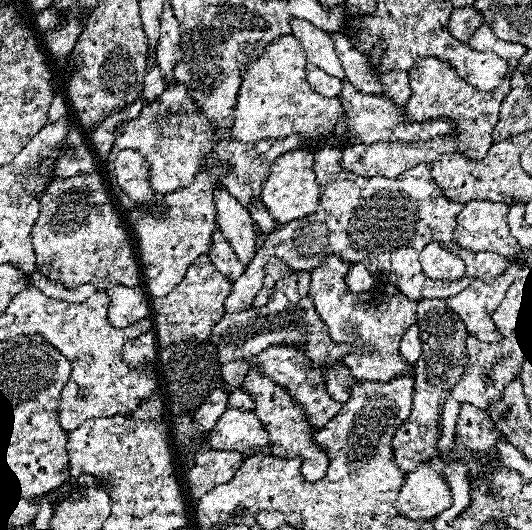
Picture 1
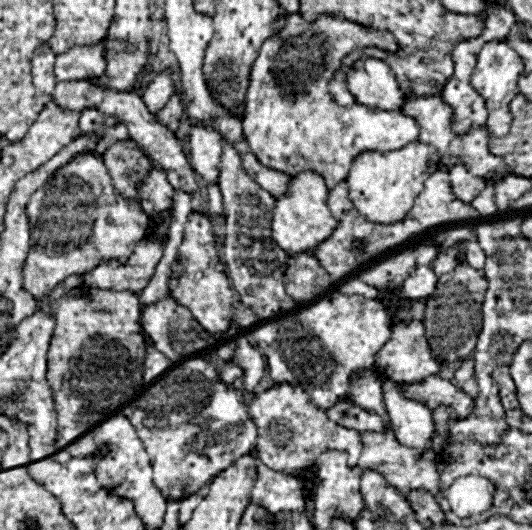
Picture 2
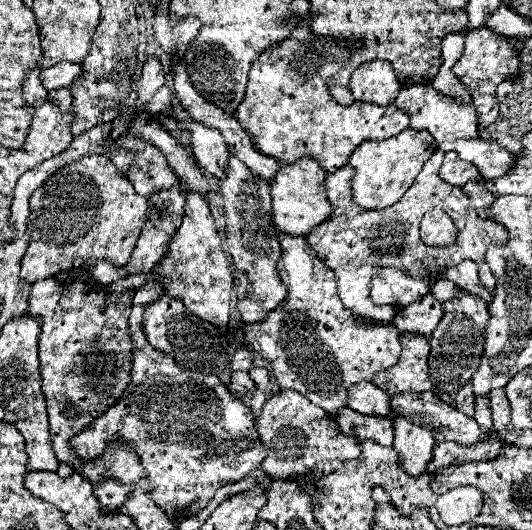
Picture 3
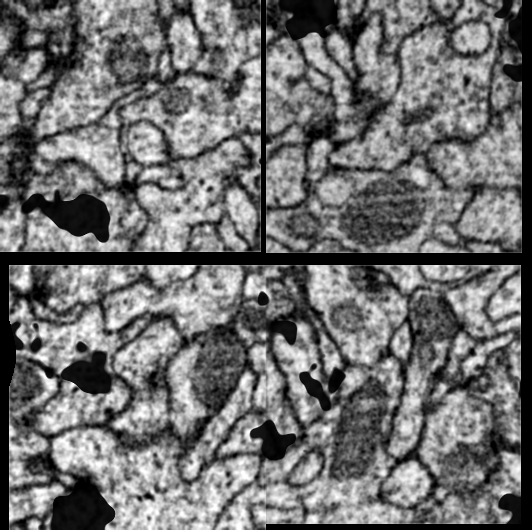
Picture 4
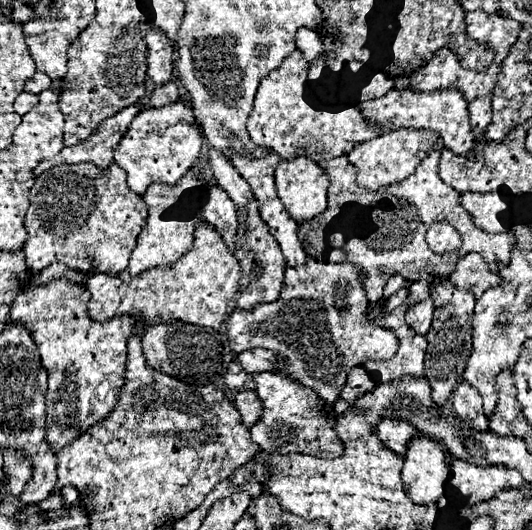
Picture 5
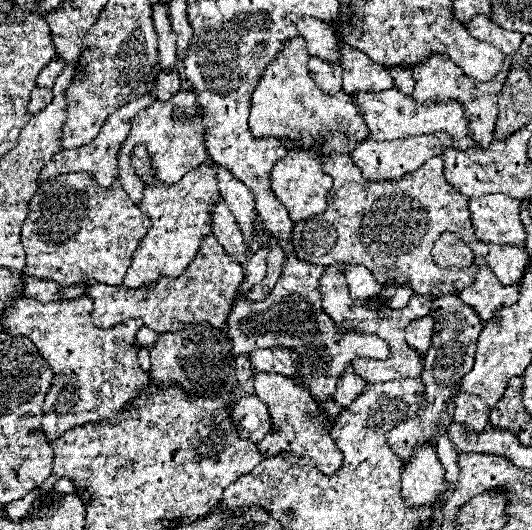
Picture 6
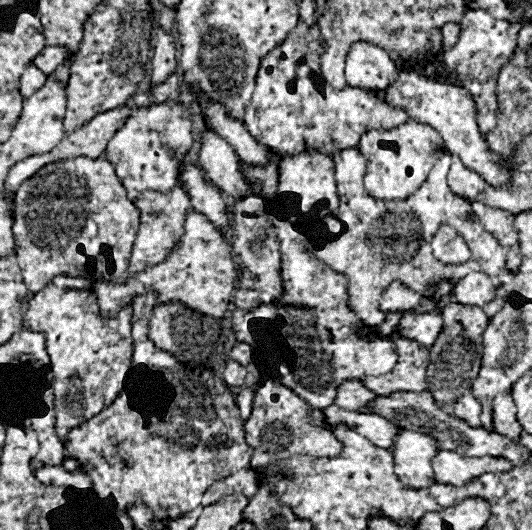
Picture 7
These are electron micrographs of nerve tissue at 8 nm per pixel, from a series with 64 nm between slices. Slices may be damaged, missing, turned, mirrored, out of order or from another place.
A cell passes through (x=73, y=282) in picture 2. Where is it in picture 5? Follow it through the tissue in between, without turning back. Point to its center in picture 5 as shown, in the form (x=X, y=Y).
(x=1, y=395)

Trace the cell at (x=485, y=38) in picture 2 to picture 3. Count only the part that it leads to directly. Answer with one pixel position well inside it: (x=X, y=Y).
(x=484, y=2)

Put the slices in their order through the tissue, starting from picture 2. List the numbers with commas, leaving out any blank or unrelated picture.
2, 3, 7, 5, 6, 1, 4

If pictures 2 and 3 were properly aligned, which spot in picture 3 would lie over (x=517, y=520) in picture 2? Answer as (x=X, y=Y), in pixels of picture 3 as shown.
(x=502, y=528)

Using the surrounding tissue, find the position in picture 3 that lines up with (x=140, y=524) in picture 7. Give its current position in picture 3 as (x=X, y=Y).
(x=143, y=529)

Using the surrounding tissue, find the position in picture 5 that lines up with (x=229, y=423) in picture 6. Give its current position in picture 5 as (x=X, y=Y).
(x=225, y=417)

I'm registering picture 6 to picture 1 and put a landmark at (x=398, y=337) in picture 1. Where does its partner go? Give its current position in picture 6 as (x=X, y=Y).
(x=405, y=336)

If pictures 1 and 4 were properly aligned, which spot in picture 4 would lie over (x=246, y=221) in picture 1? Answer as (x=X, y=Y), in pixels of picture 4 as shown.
(x=245, y=195)

